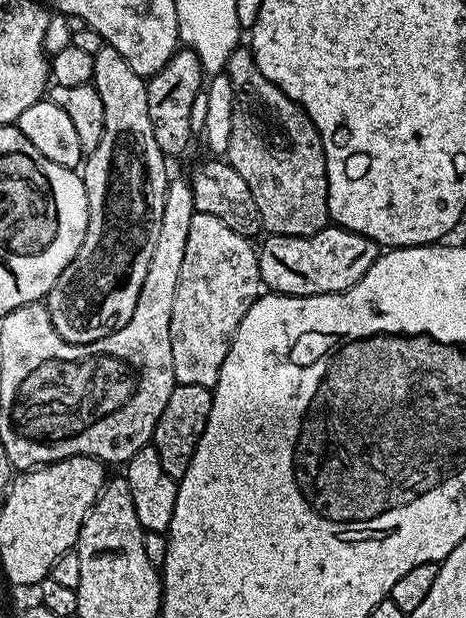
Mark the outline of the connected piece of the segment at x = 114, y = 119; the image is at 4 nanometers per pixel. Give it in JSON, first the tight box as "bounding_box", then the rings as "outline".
{"bounding_box":[47,45,171,343],"outline":[[[104,45],[99,49],[97,55],[93,57],[92,84],[99,93],[100,99],[103,100],[103,138],[99,140],[99,145],[95,145],[93,151],[88,152],[87,158],[83,163],[83,178],[87,189],[87,197],[89,198],[87,233],[83,237],[83,245],[79,249],[79,253],[73,259],[73,264],[67,269],[63,269],[63,273],[57,278],[55,285],[50,289],[47,296],[49,323],[59,333],[59,337],[63,337],[68,343],[94,343],[103,337],[107,337],[113,331],[118,331],[123,325],[127,325],[127,321],[131,321],[131,317],[135,313],[135,305],[139,301],[141,286],[147,277],[149,262],[155,253],[155,241],[159,237],[159,225],[163,217],[165,194],[169,188],[169,180],[171,178],[170,172],[165,172],[167,156],[165,152],[159,149],[159,145],[155,141],[155,133],[151,129],[151,113],[147,109],[147,83],[143,76],[135,73],[135,69],[131,69],[131,65],[127,65],[125,58],[114,47]]]}

